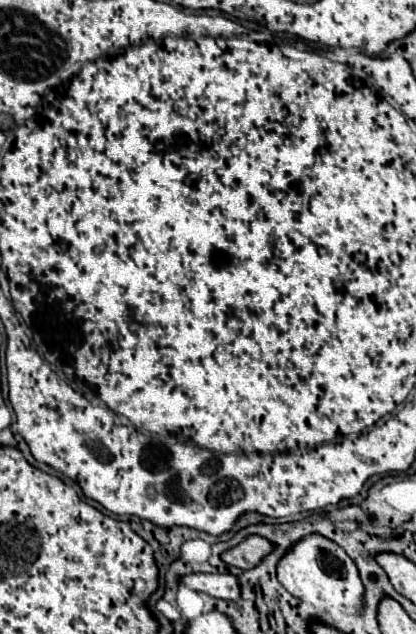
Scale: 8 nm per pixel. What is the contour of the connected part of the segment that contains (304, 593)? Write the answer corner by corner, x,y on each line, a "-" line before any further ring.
319,533
301,537
289,547
289,551
277,561
277,579
291,595
337,617
363,607
363,583
353,559
337,543

